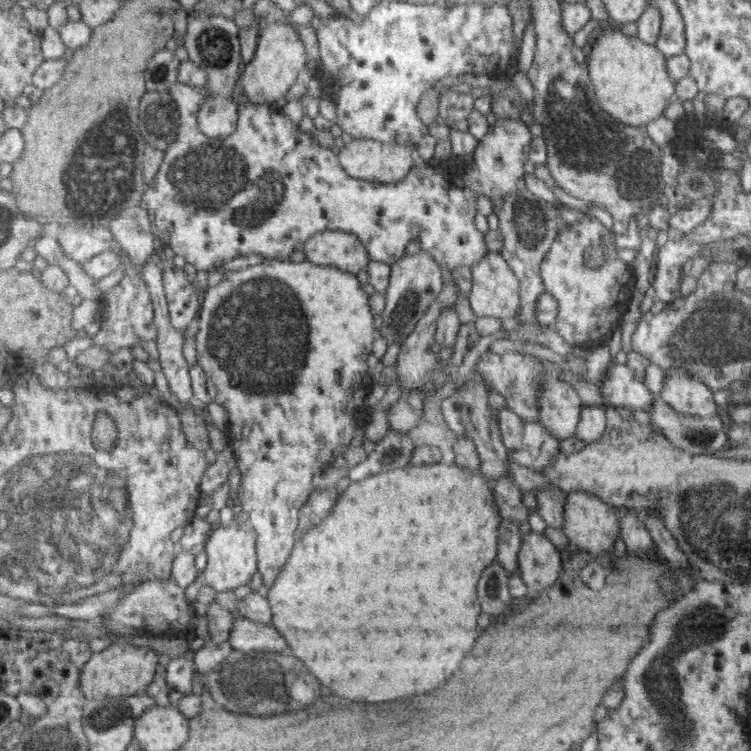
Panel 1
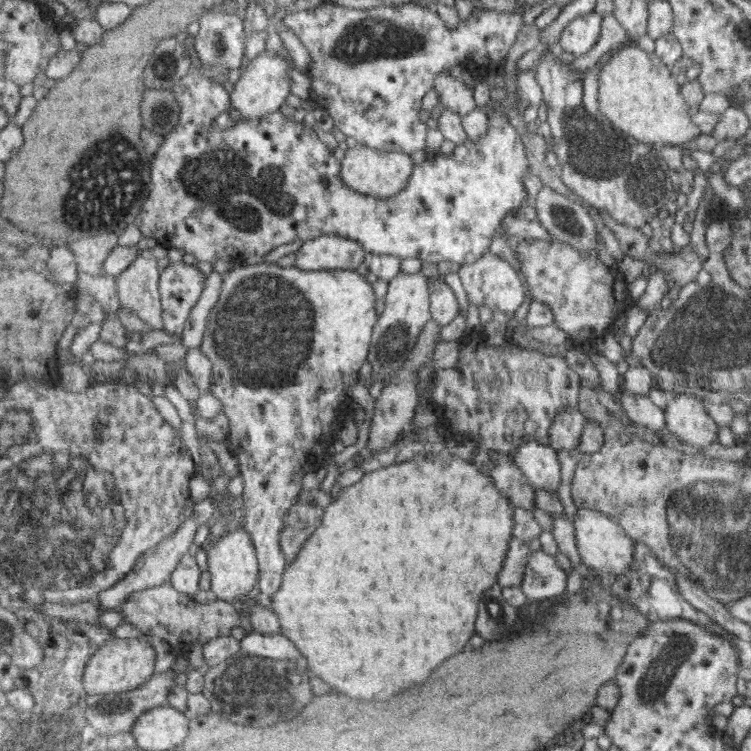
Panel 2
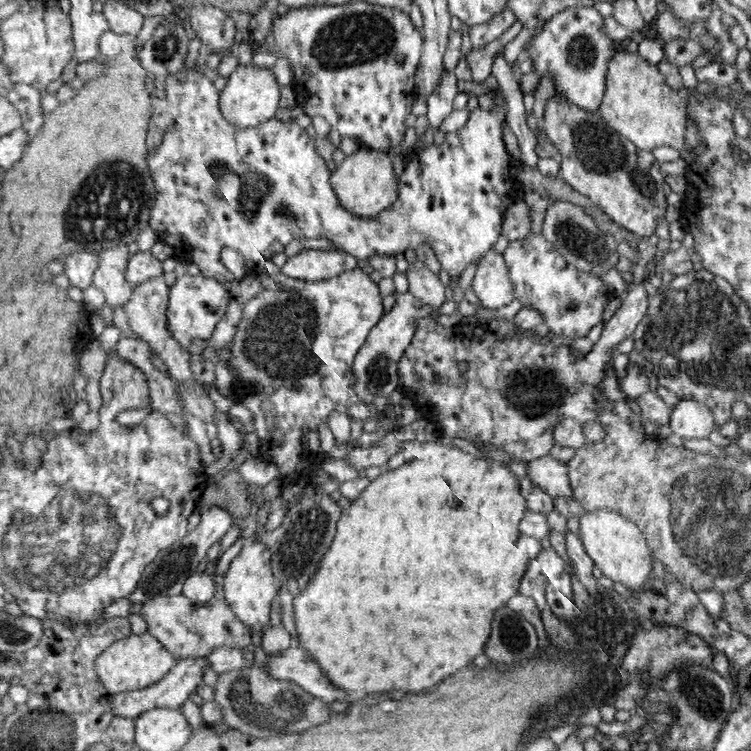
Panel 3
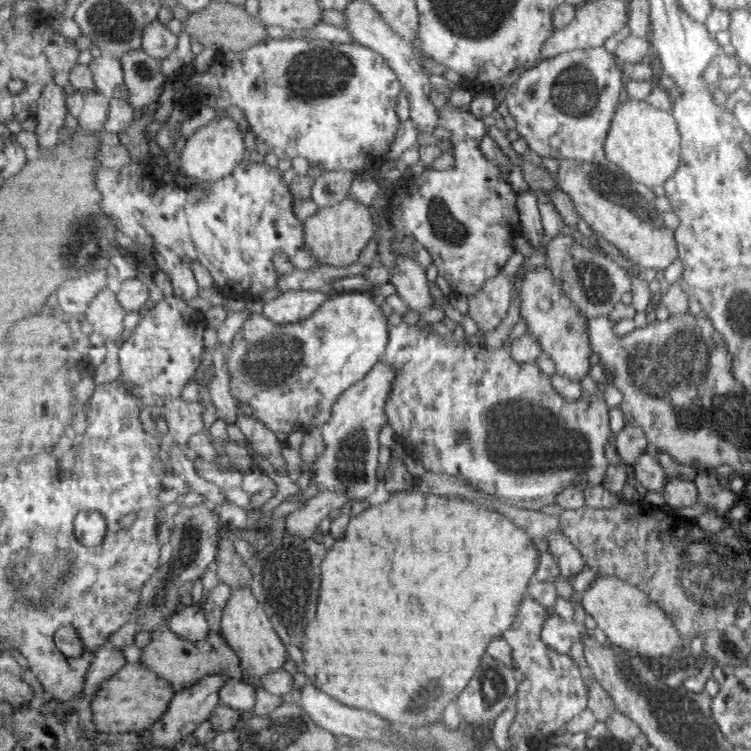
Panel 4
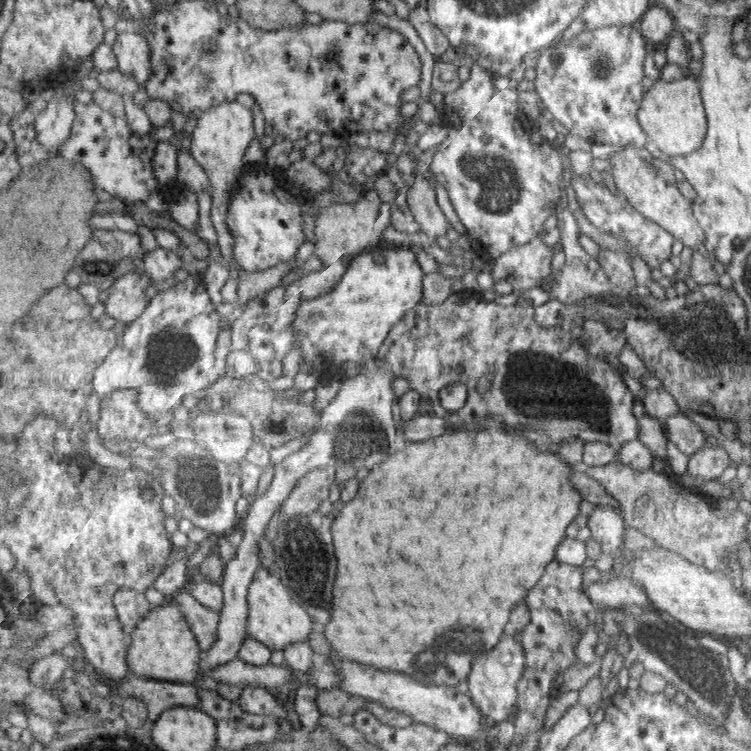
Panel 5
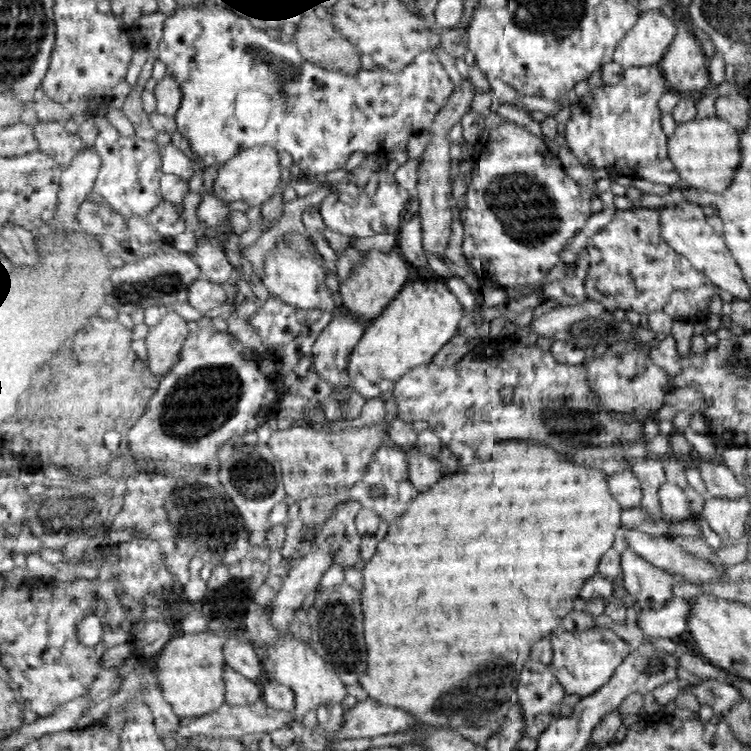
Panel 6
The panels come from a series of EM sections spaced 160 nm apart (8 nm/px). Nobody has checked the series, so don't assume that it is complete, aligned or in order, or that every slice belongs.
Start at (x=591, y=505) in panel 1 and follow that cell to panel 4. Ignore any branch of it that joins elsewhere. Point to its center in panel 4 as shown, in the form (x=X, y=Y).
(x=632, y=619)

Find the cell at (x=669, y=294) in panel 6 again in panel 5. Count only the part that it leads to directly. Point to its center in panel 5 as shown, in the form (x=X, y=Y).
(x=610, y=212)

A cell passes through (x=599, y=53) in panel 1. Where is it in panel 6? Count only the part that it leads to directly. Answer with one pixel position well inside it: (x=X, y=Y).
(x=708, y=153)

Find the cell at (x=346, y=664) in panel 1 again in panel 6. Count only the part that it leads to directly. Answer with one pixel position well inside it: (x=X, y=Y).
(x=484, y=572)

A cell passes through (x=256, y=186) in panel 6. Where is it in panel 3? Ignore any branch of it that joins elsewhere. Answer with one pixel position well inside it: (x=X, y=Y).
(x=252, y=95)

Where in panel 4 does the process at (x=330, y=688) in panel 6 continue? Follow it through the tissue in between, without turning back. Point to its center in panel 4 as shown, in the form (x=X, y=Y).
(x=245, y=623)

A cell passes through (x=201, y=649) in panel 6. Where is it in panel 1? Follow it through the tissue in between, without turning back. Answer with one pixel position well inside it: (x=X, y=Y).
(x=122, y=671)

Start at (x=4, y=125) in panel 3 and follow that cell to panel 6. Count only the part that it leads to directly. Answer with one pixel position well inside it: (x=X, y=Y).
(x=18, y=140)

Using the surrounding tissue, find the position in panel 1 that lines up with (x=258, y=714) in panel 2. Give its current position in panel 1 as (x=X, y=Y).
(x=267, y=714)

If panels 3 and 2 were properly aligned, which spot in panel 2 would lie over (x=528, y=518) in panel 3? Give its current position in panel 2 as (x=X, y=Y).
(x=536, y=531)

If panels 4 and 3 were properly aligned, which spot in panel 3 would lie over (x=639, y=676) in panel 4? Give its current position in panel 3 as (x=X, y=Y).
(x=648, y=632)

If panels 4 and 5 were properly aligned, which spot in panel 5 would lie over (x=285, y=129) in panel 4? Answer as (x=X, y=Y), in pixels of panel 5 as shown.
(x=303, y=104)

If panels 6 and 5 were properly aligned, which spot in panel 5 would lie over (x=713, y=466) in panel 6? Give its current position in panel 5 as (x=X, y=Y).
(x=692, y=434)

